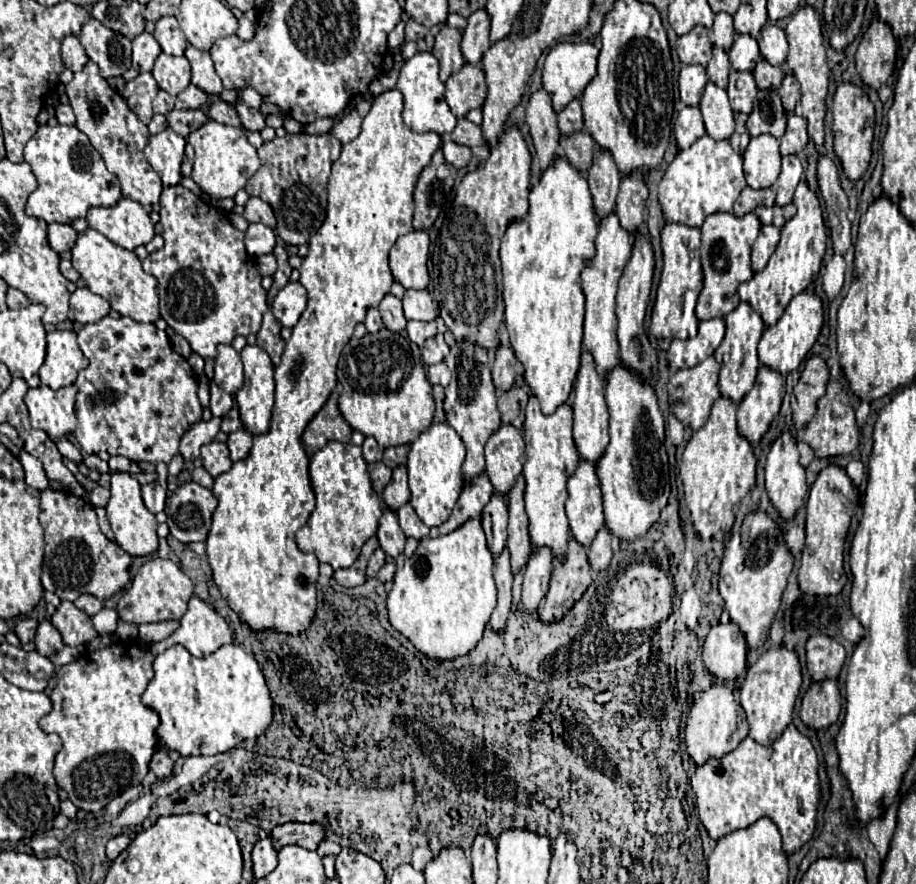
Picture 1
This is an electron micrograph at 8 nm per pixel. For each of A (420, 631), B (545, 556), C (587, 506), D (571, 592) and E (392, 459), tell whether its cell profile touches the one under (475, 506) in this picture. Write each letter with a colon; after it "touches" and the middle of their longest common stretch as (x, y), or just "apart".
A: touches (454, 529)
B: apart
C: apart
D: apart
E: apart

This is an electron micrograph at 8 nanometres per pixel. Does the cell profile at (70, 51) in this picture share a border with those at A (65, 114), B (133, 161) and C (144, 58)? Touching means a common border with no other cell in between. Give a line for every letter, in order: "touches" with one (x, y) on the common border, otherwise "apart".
A: apart
B: touches (82, 67)
C: apart

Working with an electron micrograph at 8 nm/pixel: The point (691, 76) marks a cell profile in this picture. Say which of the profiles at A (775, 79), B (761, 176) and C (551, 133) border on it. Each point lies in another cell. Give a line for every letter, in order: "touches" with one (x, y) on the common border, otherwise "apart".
A: apart
B: apart
C: apart

